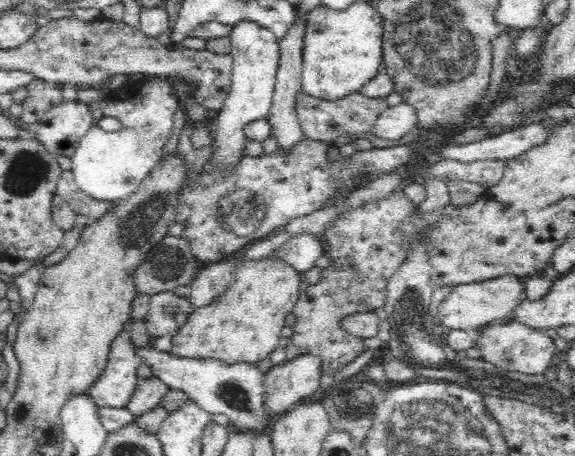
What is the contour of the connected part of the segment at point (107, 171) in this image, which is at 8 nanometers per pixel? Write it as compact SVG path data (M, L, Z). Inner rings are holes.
M147 76L137 84L128 84L123 89L112 91L102 101L86 104L92 114L93 124L71 158L71 171L78 189L95 200L105 202L121 201L138 190L138 186L161 160L162 148L173 134L174 116L179 110L178 96L171 84L173 81L170 77ZM106 117L118 120L122 128L117 132L104 132L98 123Z

